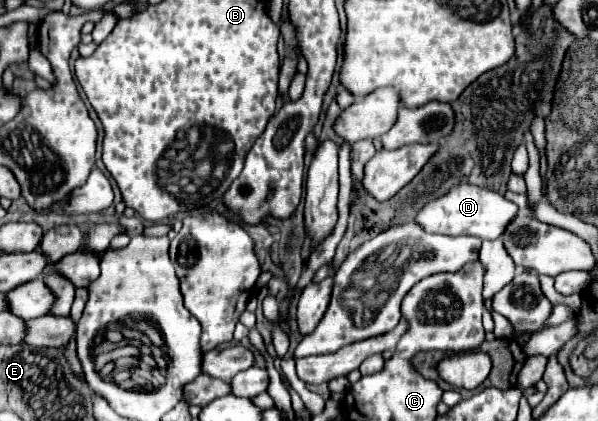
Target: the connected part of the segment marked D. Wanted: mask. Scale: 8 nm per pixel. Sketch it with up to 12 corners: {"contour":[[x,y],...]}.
{"contour":[[458,184],[416,222],[446,236],[496,240],[518,216],[502,194]]}

